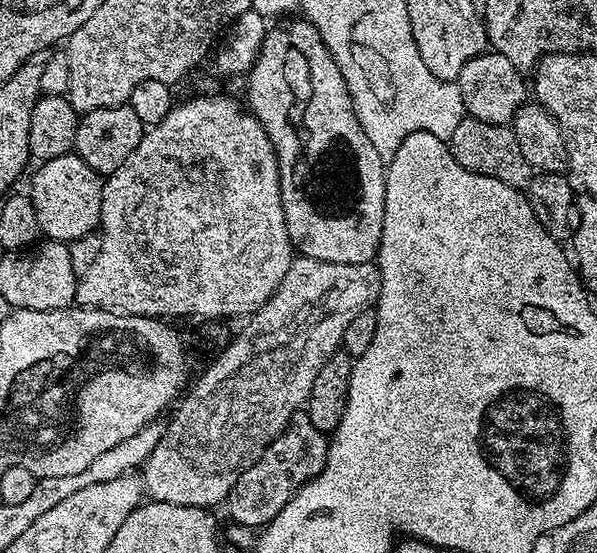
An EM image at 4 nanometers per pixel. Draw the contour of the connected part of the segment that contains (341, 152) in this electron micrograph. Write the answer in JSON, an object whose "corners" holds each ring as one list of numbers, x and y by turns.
{"corners":[[300,20,301,22,285,22,282,26,277,26,274,28,266,29,265,31,265,39,263,40,263,44,261,45,261,51,258,52,256,60,254,60,253,64,259,64,259,60,261,61,261,76,267,76,269,80,265,82,265,78,263,78,263,86,261,86,261,90,259,90,259,96,263,96,263,98,257,98,257,100,261,100,261,106,257,104,255,108,255,104,247,104,248,109,258,118,263,112,263,110,269,110,269,114,267,114,267,118,264,118,261,123,263,124,263,128,266,130,269,126,267,122,279,122,279,126,283,124,283,116,287,114,287,108,289,108,289,102,291,102,291,90,289,90,289,78,291,78,291,70,293,70,293,66,291,64,301,64,299,68,303,68,305,70,305,76,313,76,315,78,315,84,319,84,319,78,321,78,321,92,319,92,319,96,325,100,325,104,327,104,327,118,325,118,325,126,327,126,327,148,319,148,321,152,317,152,317,154,313,154,313,160,307,160,307,164,311,166,311,170,307,170,307,166,303,166,299,172,295,170,295,172,291,172,291,174,281,174,281,199,283,200,283,212,285,213,285,222,289,226,289,238,293,242,294,251,298,255,314,258,315,260,327,260,331,264,367,264,368,262,373,262,377,256,377,249,379,248,379,244,381,243,381,237,383,236,383,212,385,211,385,171,387,169,387,164,382,158,379,156,379,152,375,152,375,147,371,144,371,140,367,140,367,132,363,132,363,128,359,124,359,120,357,119,357,113,353,110,353,101,351,100,351,96,349,95,349,89,347,88,347,84,345,83,345,77,343,76,343,72,338,68,337,61,333,59,331,56,331,52,327,48,327,44,322,40,321,33,317,31,316,27,312,25,308,20]]}

